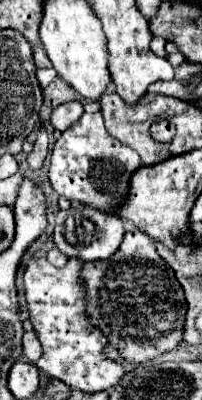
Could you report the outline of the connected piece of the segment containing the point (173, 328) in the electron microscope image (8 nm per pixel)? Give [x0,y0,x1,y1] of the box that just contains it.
[83,228,185,364]

